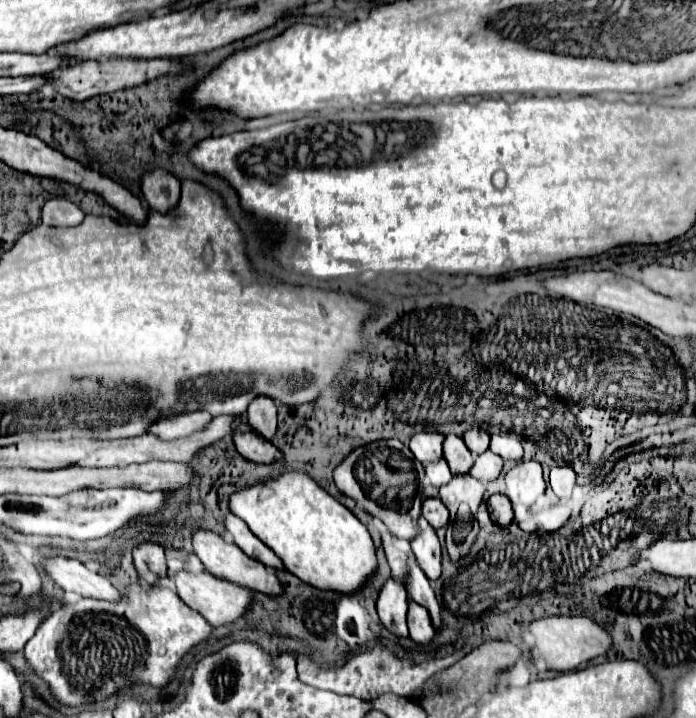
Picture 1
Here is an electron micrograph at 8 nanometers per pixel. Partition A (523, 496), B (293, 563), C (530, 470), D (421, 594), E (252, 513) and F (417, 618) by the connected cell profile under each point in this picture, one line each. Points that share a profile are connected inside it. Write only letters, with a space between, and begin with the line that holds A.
A C
B E
D
F

